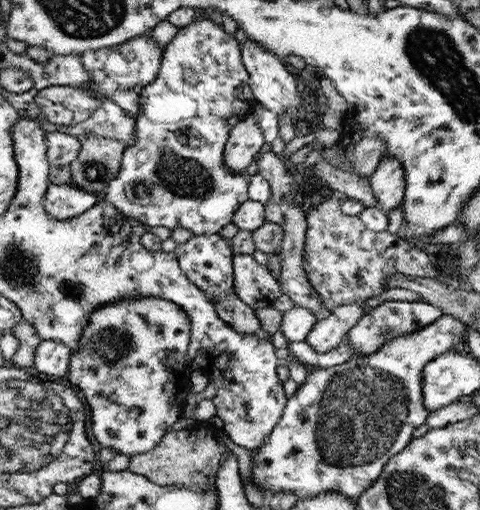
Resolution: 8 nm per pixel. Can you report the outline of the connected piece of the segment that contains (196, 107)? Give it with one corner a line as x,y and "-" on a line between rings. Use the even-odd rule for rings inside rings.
210,19
192,21
179,27
171,44
164,48
159,77
151,85
142,88
143,110
137,117
139,141
127,148
120,177
108,186
102,195
104,200
112,201
118,210
140,220
149,228
163,226
170,231
182,228
196,236
219,234
226,225
234,222
239,206
250,198
250,178
246,170
240,174
232,173
228,168
226,145
231,130
259,105
241,52
234,34
228,34
-
193,133
201,142
196,148
188,146
188,138

